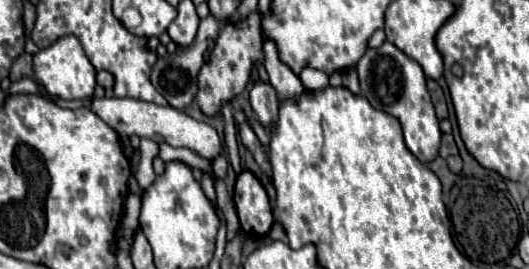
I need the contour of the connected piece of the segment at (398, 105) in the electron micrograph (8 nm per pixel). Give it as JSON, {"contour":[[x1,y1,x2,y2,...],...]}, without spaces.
{"contour":[[385,41,379,49,367,49,367,53,357,63,357,73,361,81,361,95,365,95,375,109,387,111,389,115,401,121,407,149,421,163,433,161,439,153,441,131,439,131,439,121,425,85,425,75,421,65,409,59,393,43]]}

